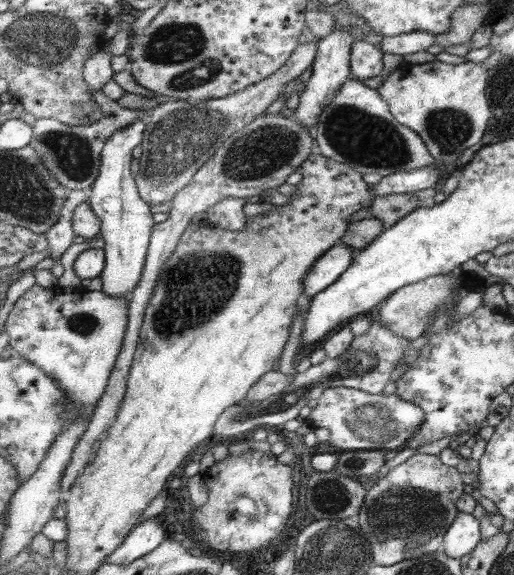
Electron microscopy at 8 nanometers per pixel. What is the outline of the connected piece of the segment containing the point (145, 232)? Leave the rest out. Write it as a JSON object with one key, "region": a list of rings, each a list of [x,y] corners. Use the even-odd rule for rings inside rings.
{"region":[[[138,117],[136,121],[125,125],[107,139],[101,152],[98,178],[92,183],[92,194],[87,198],[90,209],[100,219],[100,234],[104,238],[104,250],[106,251],[106,268],[99,276],[102,280],[101,291],[110,294],[112,298],[126,298],[139,285],[142,280],[147,253],[150,249],[151,233],[154,232],[155,228],[153,214],[150,212],[150,204],[139,194],[139,188],[130,169],[133,159],[131,152],[143,141],[146,129],[145,117]]]}

